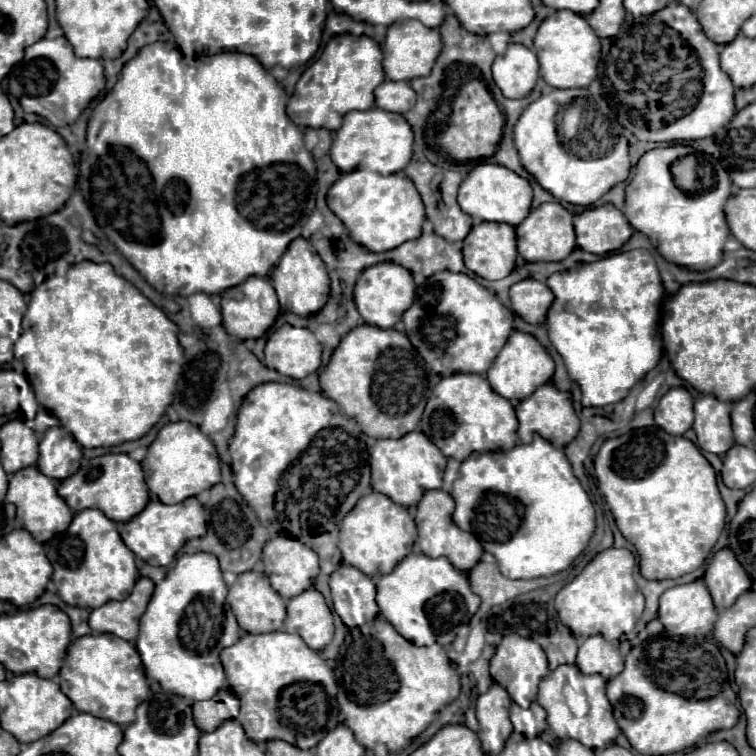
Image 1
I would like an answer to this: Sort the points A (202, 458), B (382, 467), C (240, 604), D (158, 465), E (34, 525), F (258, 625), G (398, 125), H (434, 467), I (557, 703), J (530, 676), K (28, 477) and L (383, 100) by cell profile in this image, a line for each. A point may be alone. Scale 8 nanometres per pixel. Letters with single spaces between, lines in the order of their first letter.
A D
B H
C F
E K
G
I
J
L

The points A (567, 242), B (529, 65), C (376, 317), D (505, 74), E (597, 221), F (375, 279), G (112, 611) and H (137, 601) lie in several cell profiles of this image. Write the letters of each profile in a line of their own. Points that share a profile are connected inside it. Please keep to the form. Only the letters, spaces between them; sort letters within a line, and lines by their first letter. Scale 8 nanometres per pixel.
A
B D
C F
E
G H

